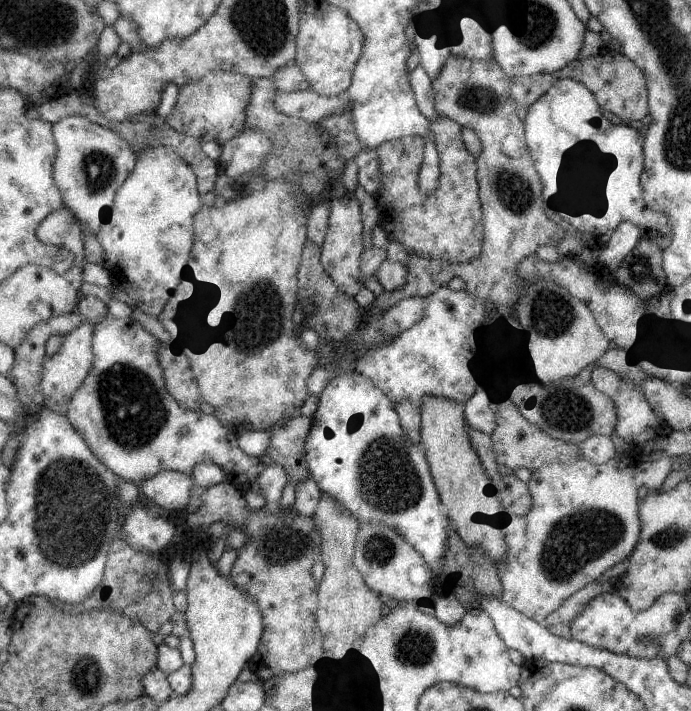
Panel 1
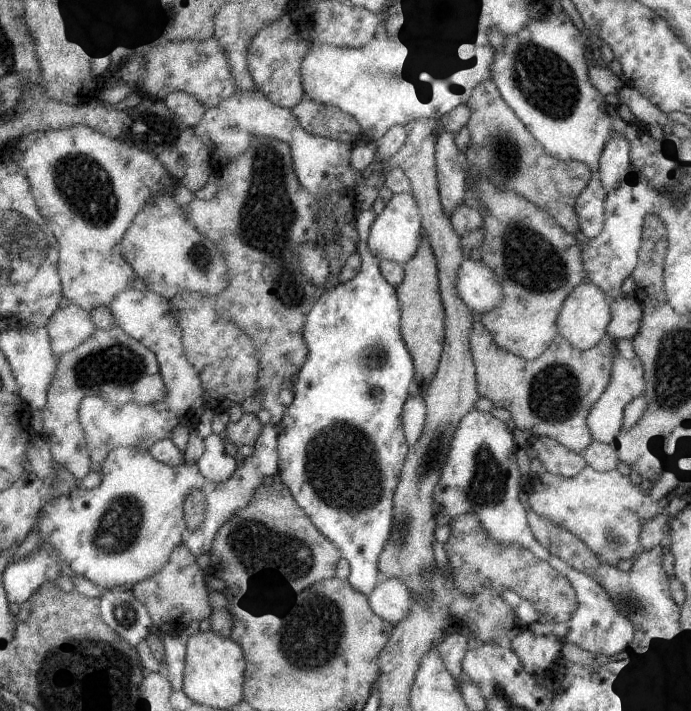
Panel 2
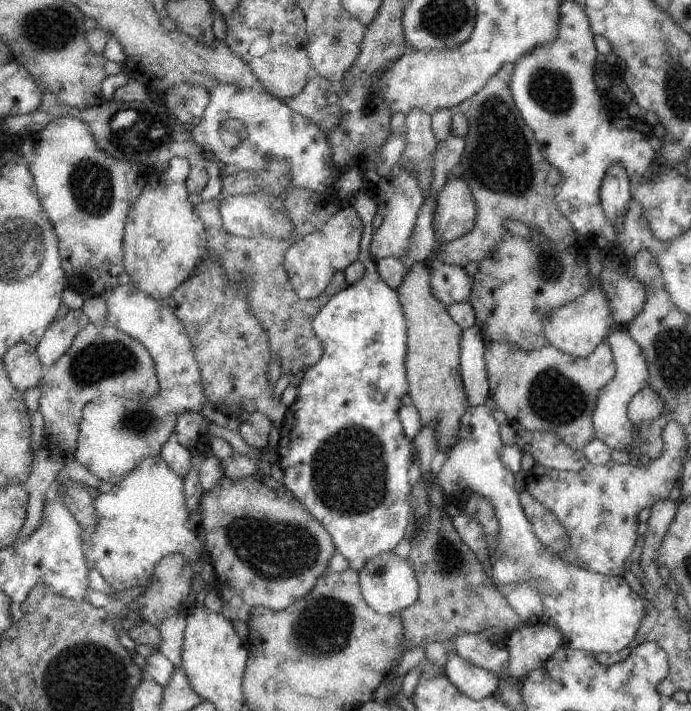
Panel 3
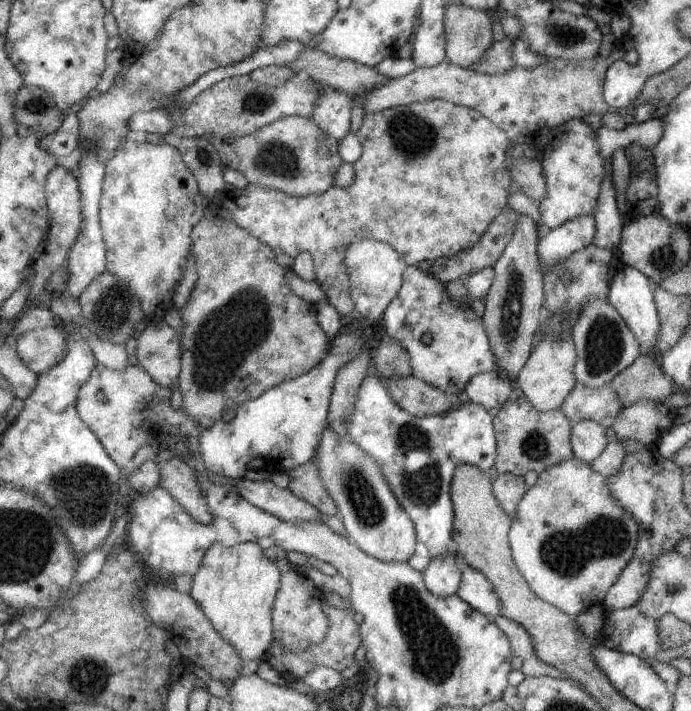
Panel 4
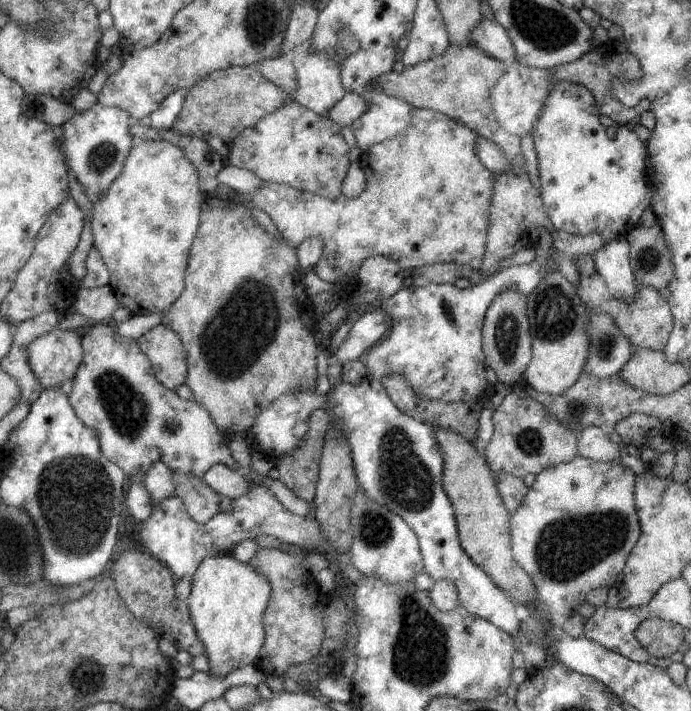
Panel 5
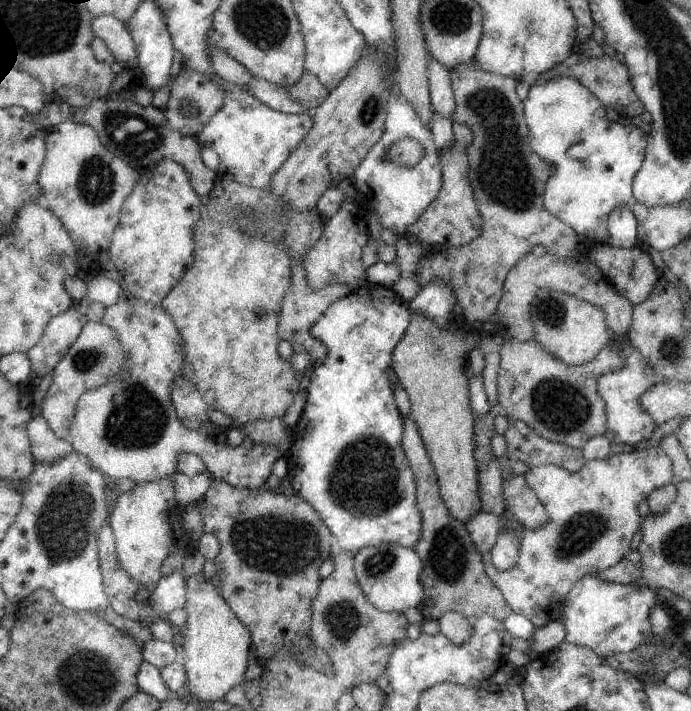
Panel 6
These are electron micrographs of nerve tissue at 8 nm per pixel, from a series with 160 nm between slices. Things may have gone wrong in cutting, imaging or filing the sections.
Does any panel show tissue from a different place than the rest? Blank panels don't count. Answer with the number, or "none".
none

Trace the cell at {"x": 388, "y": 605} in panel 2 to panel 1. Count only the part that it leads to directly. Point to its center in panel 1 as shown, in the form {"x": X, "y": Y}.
{"x": 392, "y": 568}

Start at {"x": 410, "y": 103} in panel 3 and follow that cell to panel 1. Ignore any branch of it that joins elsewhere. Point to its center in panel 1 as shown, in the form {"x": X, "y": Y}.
{"x": 534, "y": 30}

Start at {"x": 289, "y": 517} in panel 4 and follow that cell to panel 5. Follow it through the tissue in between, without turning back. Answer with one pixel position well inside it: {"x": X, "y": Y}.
{"x": 224, "y": 481}

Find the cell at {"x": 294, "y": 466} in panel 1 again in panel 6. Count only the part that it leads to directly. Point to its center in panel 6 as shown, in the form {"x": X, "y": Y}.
{"x": 267, "y": 433}

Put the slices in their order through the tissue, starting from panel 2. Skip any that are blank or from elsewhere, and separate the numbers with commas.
2, 3, 6, 1, 5, 4

